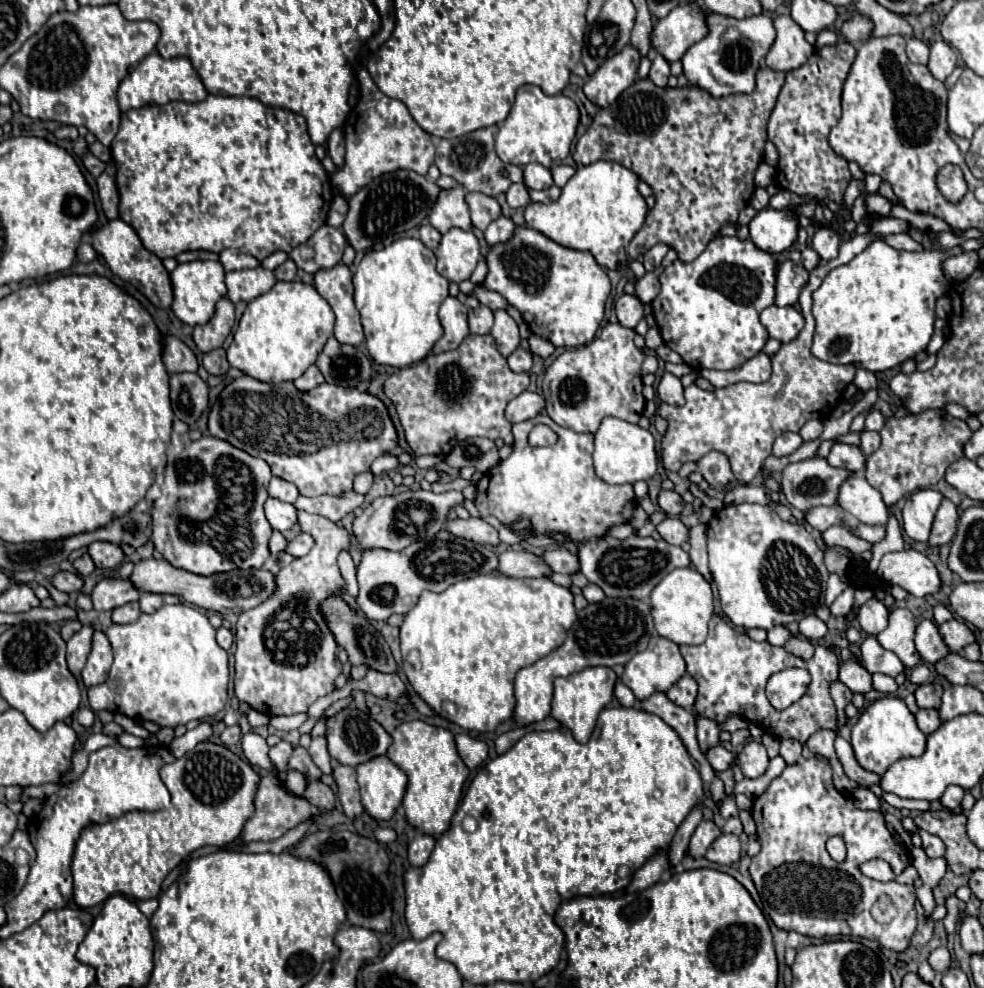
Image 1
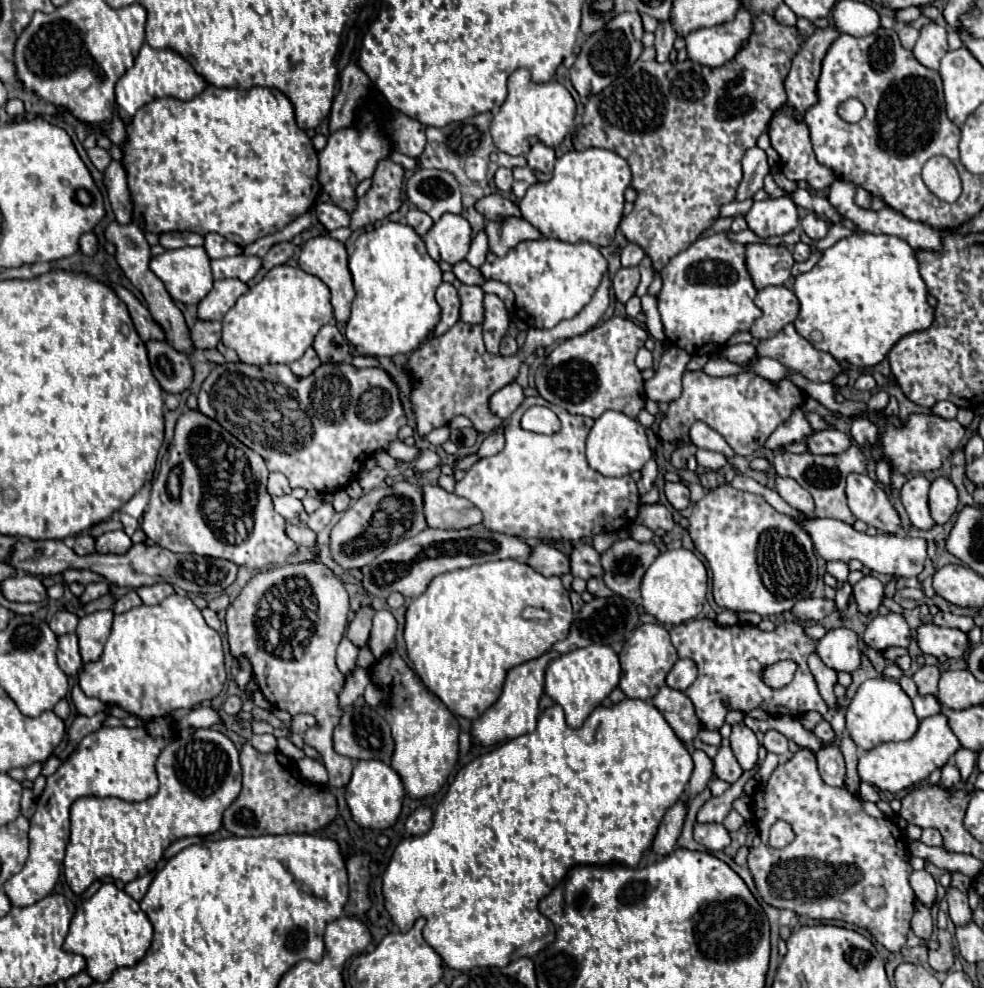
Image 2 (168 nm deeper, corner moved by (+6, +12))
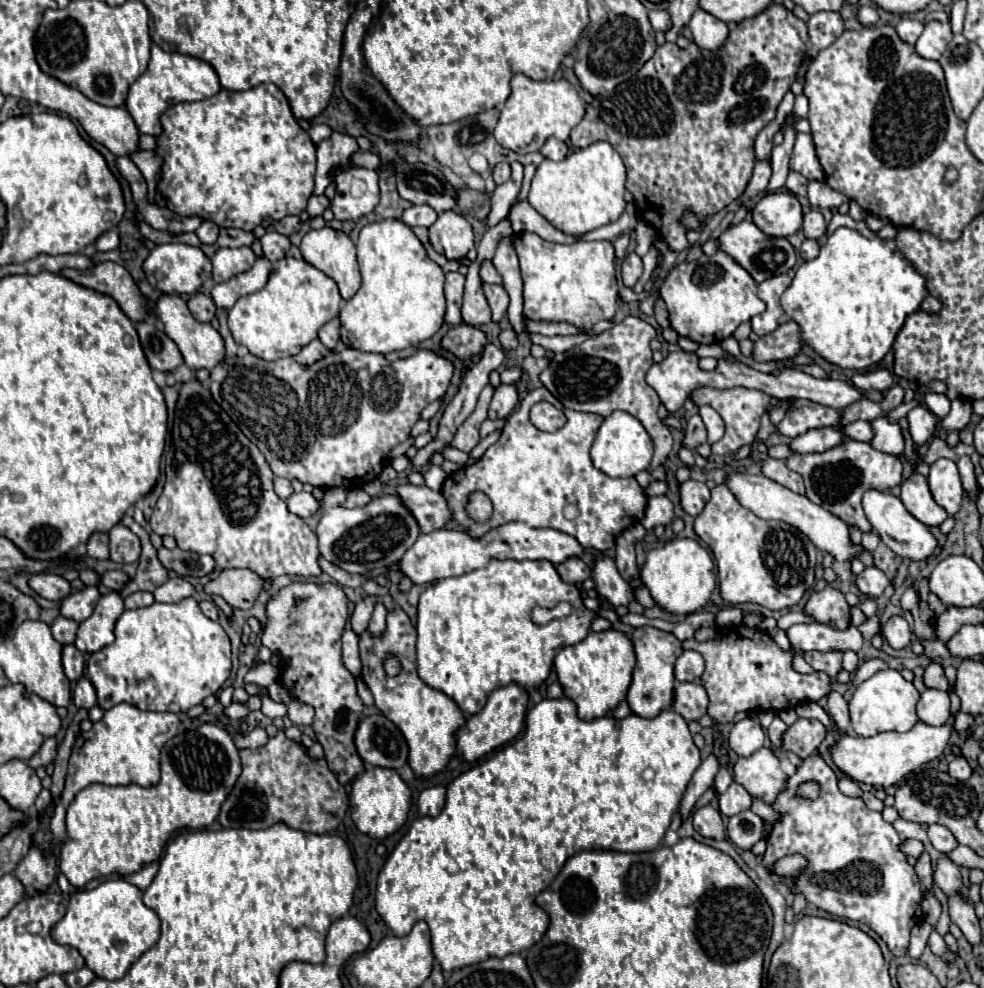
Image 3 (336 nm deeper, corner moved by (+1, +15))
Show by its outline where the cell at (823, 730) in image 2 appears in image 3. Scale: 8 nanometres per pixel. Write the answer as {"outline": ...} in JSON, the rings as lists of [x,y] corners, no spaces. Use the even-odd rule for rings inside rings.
{"outline":[[[798,719],[782,735],[784,747],[788,747],[800,759],[812,755],[816,747],[824,741],[824,737],[826,737],[826,727],[816,719]]]}

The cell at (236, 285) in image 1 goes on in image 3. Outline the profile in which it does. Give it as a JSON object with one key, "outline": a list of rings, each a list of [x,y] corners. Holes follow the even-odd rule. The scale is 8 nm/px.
{"outline":[[[238,247],[238,249],[218,249],[212,255],[212,279],[214,283],[228,281],[230,277],[250,271],[256,263],[256,255],[250,247]]]}

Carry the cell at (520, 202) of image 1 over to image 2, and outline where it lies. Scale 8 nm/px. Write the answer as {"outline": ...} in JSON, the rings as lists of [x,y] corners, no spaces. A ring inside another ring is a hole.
{"outline":[[[499,168],[495,172],[495,186],[503,192],[509,192],[511,190],[511,184],[513,184],[513,174],[509,168]]]}

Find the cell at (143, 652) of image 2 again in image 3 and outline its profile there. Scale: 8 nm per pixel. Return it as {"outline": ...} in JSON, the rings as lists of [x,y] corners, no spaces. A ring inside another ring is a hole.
{"outline":[[[196,597],[178,603],[152,603],[140,609],[126,609],[116,623],[114,643],[92,653],[86,665],[86,677],[98,693],[98,705],[110,709],[118,703],[130,703],[146,711],[188,711],[200,705],[208,695],[216,695],[230,677],[230,639],[218,621],[210,621],[198,607]]]}

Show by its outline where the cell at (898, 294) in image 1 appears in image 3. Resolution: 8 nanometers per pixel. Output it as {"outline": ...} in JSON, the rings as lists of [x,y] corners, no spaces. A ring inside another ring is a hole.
{"outline":[[[836,229],[820,249],[820,255],[798,267],[792,285],[782,295],[784,311],[800,325],[804,341],[816,349],[824,359],[842,367],[862,371],[878,363],[890,349],[902,329],[906,317],[920,309],[920,303],[928,297],[926,279],[914,269],[914,265],[902,255],[896,239],[864,237],[854,229]]]}

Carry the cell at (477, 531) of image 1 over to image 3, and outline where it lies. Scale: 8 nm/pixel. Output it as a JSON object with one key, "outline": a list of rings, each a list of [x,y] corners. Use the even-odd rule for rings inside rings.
{"outline":[[[406,483],[398,485],[398,495],[402,501],[406,501],[406,505],[410,505],[410,511],[414,513],[422,533],[442,529],[452,519],[452,509],[440,491],[432,491],[426,485],[416,487]]]}

